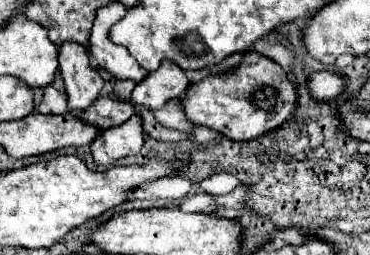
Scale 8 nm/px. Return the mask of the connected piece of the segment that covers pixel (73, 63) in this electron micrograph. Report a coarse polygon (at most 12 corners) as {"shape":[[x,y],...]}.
{"shape":[[59,47],[69,111],[87,109],[103,87],[89,51]]}

